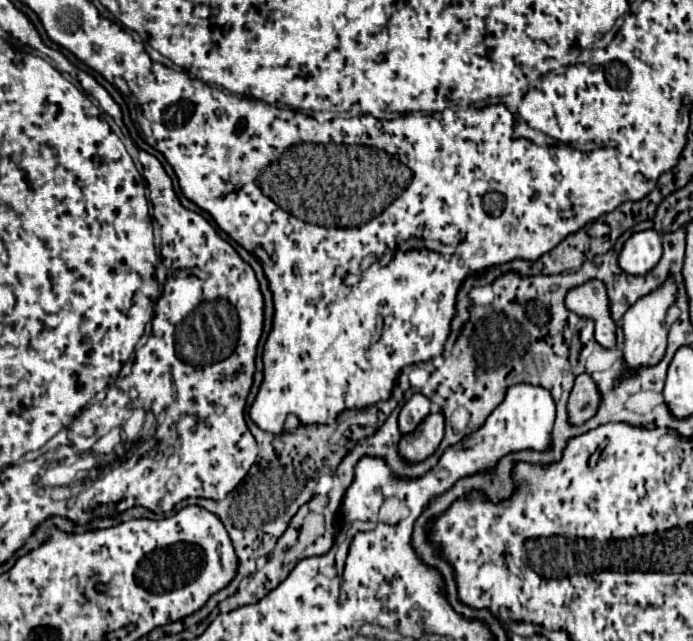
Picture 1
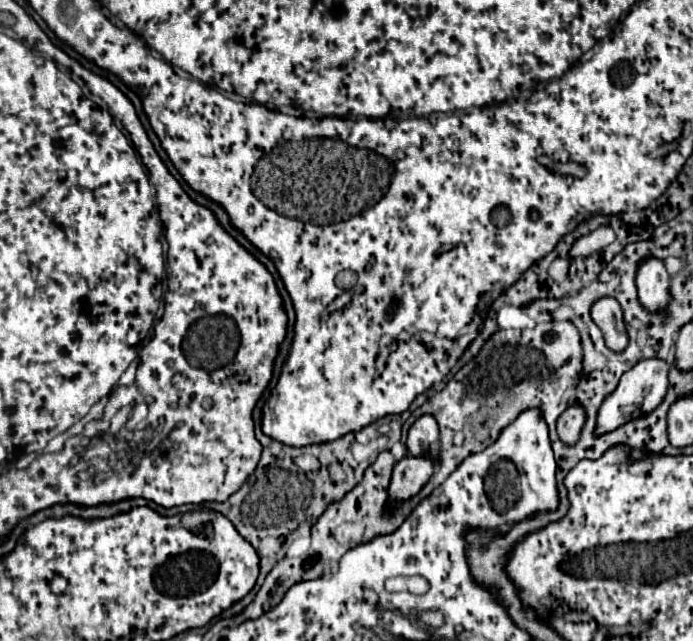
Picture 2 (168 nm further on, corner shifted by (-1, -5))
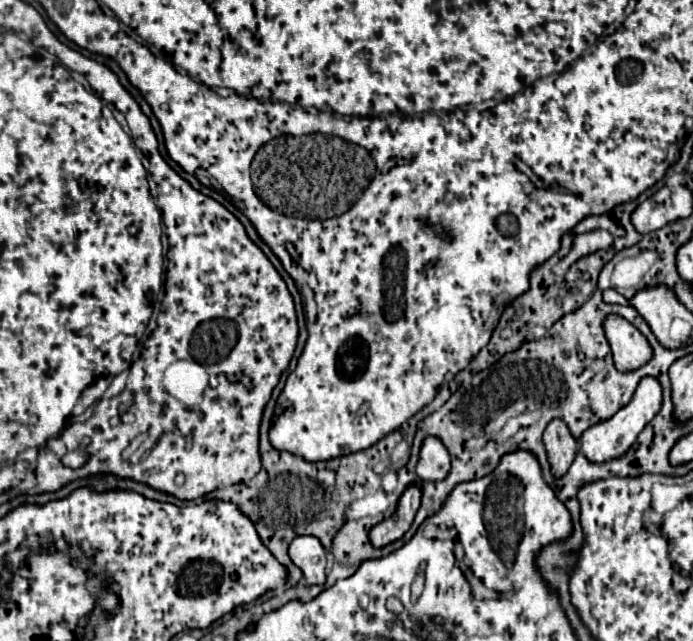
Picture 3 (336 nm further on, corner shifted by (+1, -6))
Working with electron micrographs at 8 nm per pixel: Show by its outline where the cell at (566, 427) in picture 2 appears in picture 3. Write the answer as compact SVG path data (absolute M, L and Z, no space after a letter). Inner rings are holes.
M560 419L548 423L542 441L550 461L550 471L556 479L560 479L562 475L566 475L568 467L576 457L578 441L572 439L572 433L568 431L568 427L564 427L564 423L560 423Z

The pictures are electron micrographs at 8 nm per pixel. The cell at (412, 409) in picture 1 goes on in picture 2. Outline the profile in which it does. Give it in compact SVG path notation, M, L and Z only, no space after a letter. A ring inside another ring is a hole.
M430 414L416 418L416 422L410 426L406 446L410 456L438 458L438 424Z

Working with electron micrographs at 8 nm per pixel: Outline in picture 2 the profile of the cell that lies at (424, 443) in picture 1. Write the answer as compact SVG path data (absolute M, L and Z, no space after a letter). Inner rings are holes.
M404 456L394 464L390 482L390 502L408 500L418 494L420 488L432 476L434 460L430 456Z

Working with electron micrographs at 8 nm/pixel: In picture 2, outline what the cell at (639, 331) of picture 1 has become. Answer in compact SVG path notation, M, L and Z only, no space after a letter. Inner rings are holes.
M646 358L636 362L630 370L626 370L620 376L620 382L616 388L604 398L600 412L598 412L598 422L596 422L596 434L604 434L614 430L614 426L622 426L622 422L628 422L634 414L642 414L646 410L654 410L658 402L662 402L668 386L668 362L662 358Z

